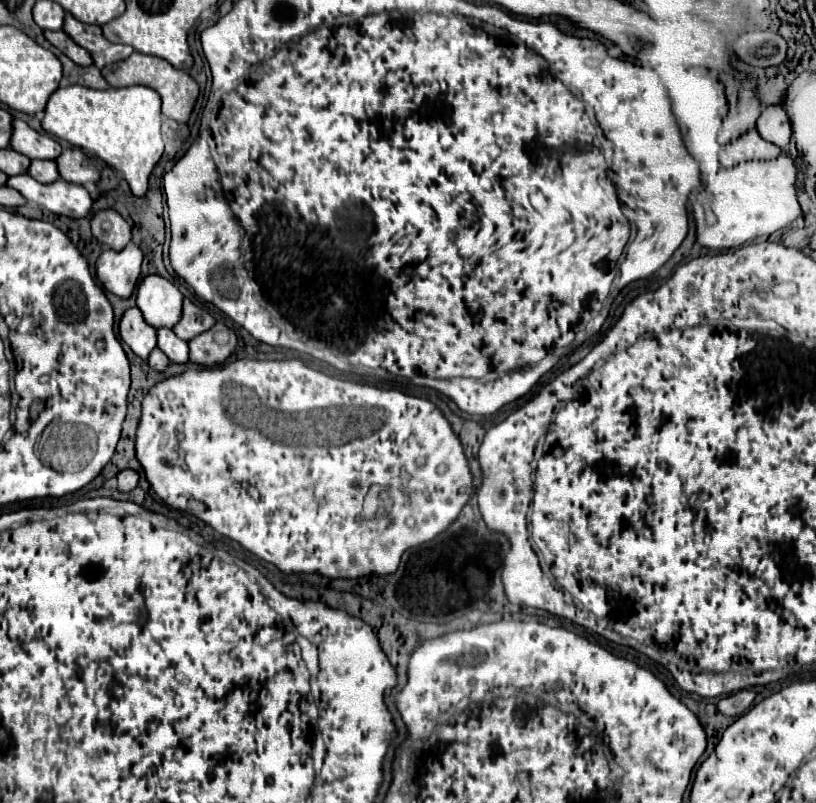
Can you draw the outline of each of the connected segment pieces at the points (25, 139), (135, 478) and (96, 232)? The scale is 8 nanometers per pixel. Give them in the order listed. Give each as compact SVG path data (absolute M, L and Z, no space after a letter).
M14 119L14 133L12 133L12 149L26 155L28 159L50 159L56 161L62 155L62 147L48 135L40 135L30 129L24 121Z
M124 469L124 471L118 473L118 489L120 491L132 491L132 489L136 489L138 481L140 481L140 473L134 471L134 469Z
M112 209L98 211L92 217L92 235L106 247L122 251L132 241L132 227Z

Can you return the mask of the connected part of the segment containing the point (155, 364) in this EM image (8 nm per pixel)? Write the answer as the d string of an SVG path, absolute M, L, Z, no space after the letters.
M156 349L156 351L152 351L152 355L148 357L148 363L150 363L150 367L154 369L154 371L166 371L168 369L168 365L170 365L170 359L160 351L160 349Z

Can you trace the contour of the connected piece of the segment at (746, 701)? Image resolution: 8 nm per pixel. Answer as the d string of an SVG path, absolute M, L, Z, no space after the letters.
M752 689L736 691L736 693L732 693L728 697L722 697L718 701L718 711L722 711L724 715L742 715L744 711L750 709L754 697L756 697L756 693Z

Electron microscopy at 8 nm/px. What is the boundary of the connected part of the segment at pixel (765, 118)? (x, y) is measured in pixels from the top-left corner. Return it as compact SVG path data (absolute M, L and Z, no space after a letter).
M774 105L774 107L766 107L762 111L762 115L758 117L756 129L760 133L760 137L772 145L778 145L780 149L784 149L790 141L790 123L788 117L784 115L784 107L782 105Z

